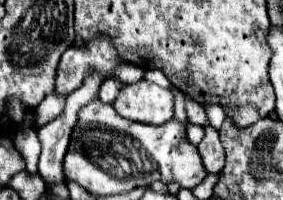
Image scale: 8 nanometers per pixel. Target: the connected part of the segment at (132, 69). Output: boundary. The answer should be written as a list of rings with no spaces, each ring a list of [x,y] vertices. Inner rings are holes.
[[[123,65],[123,67],[119,67],[115,71],[113,77],[123,77],[123,81],[135,83],[135,81],[139,81],[143,77],[143,69],[139,69],[137,65]]]

